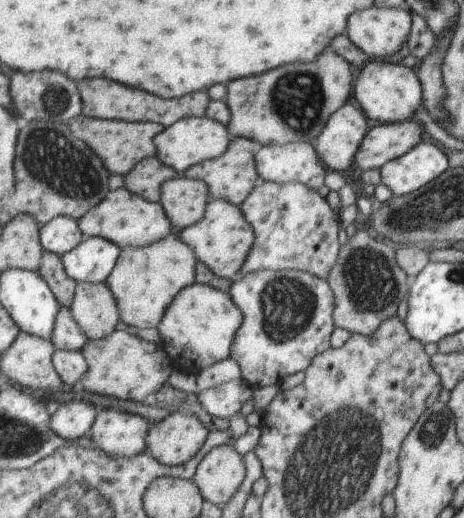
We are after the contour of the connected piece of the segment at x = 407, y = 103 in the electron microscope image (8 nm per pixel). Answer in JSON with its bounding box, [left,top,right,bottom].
[354,60,420,123]

